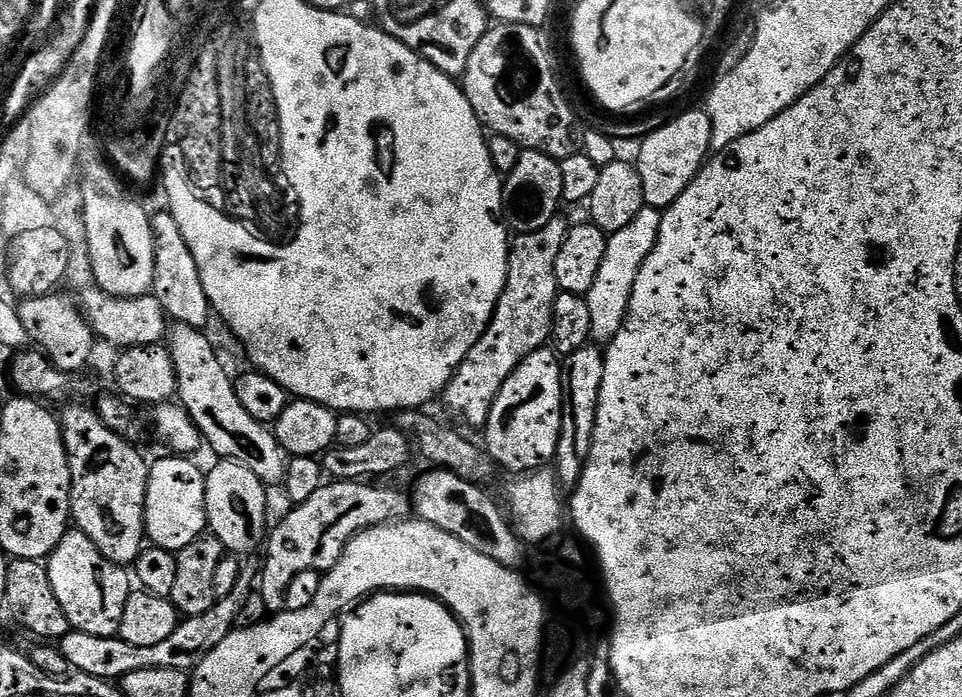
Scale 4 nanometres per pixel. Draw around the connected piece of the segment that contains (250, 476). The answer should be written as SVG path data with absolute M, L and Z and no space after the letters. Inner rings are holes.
M224 458L221 459L219 463L220 465L218 465L213 472L209 471L206 476L208 490L208 523L210 525L211 535L223 542L225 549L227 549L229 553L241 554L240 552L252 552L263 540L265 543L266 537L270 532L270 524L268 528L269 489L258 478L258 474L254 474L254 470L237 464L235 460Z

